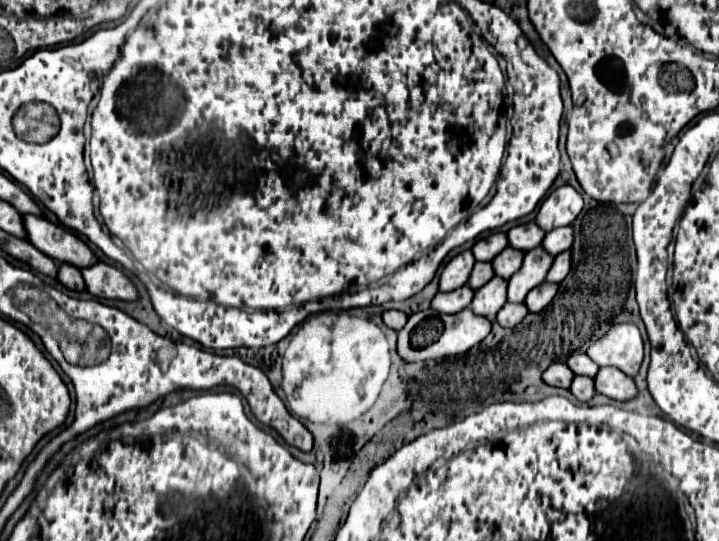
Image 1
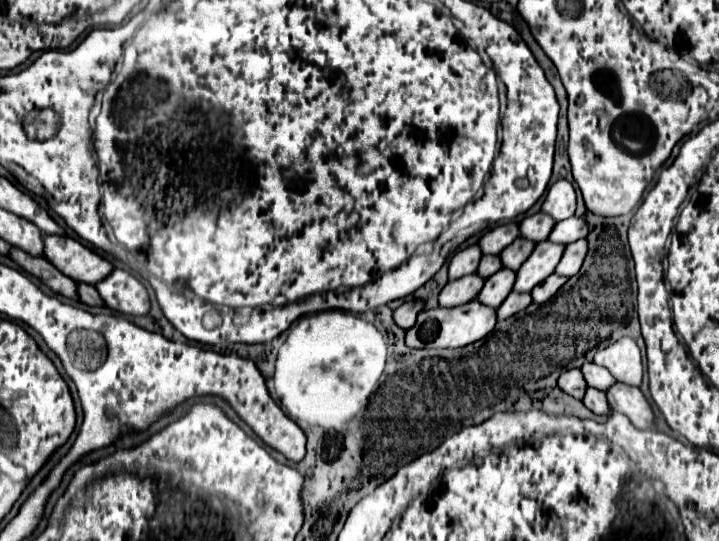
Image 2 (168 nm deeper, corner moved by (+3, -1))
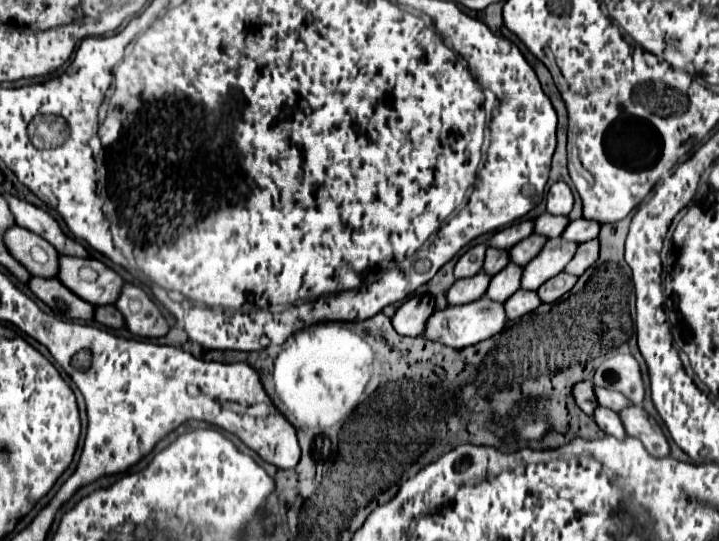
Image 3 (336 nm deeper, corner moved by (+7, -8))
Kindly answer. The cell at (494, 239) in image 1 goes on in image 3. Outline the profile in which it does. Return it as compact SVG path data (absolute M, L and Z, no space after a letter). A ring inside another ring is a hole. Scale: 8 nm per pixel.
M521 221L517 225L505 227L501 231L497 231L491 241L489 247L497 247L497 249L511 249L513 245L517 245L521 239L529 237L533 233L533 221Z

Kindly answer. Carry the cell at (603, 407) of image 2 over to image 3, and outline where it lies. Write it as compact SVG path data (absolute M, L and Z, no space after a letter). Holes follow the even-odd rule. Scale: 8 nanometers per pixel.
M597 407L595 409L595 413L593 413L593 419L595 419L595 423L607 433L607 435L613 435L613 437L617 437L617 439L623 439L625 437L625 429L623 429L623 423L621 423L621 419L619 419L619 415L617 413L613 413L613 411L609 411L609 409L605 409L605 407Z

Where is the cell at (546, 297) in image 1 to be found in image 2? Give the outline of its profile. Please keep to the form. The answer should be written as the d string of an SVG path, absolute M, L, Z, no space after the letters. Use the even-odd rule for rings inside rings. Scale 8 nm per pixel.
M553 274L553 276L549 276L545 282L541 282L541 284L537 284L537 288L533 288L533 292L531 292L531 296L533 296L533 302L537 302L537 304L543 304L543 302L547 302L563 284L567 282L567 278L565 276L559 276L559 274Z

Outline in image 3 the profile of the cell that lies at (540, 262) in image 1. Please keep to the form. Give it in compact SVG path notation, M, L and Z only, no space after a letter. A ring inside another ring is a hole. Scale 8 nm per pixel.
M561 237L549 239L545 247L539 251L539 255L523 267L523 277L521 277L521 289L525 291L537 291L547 279L553 275L559 275L565 265L573 259L577 251L577 243L563 241Z

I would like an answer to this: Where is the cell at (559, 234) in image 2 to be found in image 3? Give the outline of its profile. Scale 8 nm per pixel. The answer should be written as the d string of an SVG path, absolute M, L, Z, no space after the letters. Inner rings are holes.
M577 219L577 221L571 221L565 231L563 231L563 239L569 239L569 241L575 241L575 243L585 243L585 241L591 241L599 235L599 229L601 225L595 223L595 221L587 221L587 219Z

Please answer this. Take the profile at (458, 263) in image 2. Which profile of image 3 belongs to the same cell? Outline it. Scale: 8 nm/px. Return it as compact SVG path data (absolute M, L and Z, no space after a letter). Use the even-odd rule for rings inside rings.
M475 245L471 247L467 253L463 253L455 265L455 279L465 279L465 277L473 277L481 271L483 265L483 257L485 257L485 245Z

